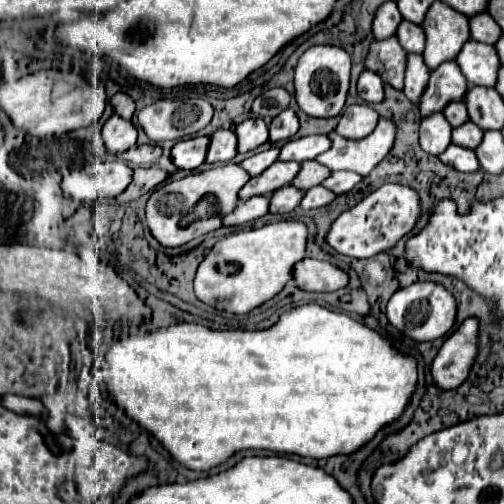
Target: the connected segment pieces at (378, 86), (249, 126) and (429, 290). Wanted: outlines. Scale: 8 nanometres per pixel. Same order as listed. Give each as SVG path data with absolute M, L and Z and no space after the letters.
M362 71L358 77L358 83L356 83L358 95L368 103L380 103L384 99L382 87L384 87L382 79L372 71Z
M252 117L236 127L236 137L238 137L238 153L248 153L268 141L268 127L260 117Z
M426 281L412 283L410 287L398 289L390 297L390 301L386 305L386 317L388 317L390 325L396 327L408 339L412 339L416 343L434 341L438 337L444 337L448 333L448 329L452 327L452 323L456 319L456 301L454 301L452 293L440 285L426 283Z

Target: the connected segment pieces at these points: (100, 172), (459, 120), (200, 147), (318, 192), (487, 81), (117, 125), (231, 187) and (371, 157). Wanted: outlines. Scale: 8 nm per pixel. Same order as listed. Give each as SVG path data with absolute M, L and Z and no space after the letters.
M98 161L82 169L70 171L62 179L60 187L64 195L72 197L74 201L92 203L98 199L110 199L120 195L128 187L130 175L132 169L122 161L114 161L114 163Z
M464 101L448 103L442 113L444 113L444 117L448 119L448 123L450 123L452 127L458 127L458 125L462 125L464 121L468 121L468 111L466 111Z
M194 137L194 139L178 141L170 151L172 163L178 169L186 169L186 171L200 167L204 163L204 157L206 157L208 141L210 141L208 137Z
M312 187L312 189L308 189L306 193L304 193L304 197L302 197L302 203L300 203L300 209L304 209L304 211L308 211L308 209L316 209L316 207L324 207L324 205L328 205L328 203L332 203L334 201L334 193L332 191L328 191L328 189L324 189L324 187Z
M472 39L466 41L456 57L456 63L470 85L494 87L500 59L496 55L496 49L488 43L478 43Z
M112 115L102 125L102 139L110 153L120 153L130 149L136 143L136 137L138 137L136 127L118 115Z
M226 163L216 169L196 171L184 179L160 185L150 193L146 203L146 227L152 237L164 247L180 247L204 233L222 227L222 215L228 215L238 201L240 187L250 179L250 175L234 163Z
M380 119L376 129L366 139L342 139L336 131L328 133L330 149L318 155L318 163L330 171L354 171L358 175L368 175L390 151L394 143L394 123L390 119Z

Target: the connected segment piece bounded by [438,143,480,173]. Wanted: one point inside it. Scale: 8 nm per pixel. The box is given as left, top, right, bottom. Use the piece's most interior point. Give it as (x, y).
(460, 158)

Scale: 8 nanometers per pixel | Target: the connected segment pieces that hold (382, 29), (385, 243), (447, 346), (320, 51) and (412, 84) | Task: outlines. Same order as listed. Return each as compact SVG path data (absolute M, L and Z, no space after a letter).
M386 1L382 3L376 13L374 13L374 19L372 19L372 33L376 39L386 39L390 35L394 35L398 23L402 21L402 15L396 7L394 1Z
M382 185L380 189L372 191L354 207L346 209L338 215L338 219L330 225L326 241L332 249L348 257L372 257L376 253L388 251L402 235L406 235L414 221L420 215L418 193L404 185Z
M466 319L436 353L430 375L438 389L456 389L466 377L476 357L478 319Z
M312 45L306 49L294 69L294 89L298 107L310 117L340 115L350 85L350 55L336 45Z
M408 53L406 57L406 75L404 75L404 95L412 101L418 103L420 93L424 91L428 81L428 67L422 61L422 55L418 53Z

